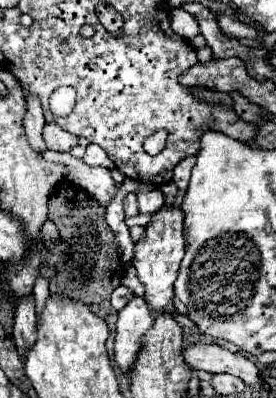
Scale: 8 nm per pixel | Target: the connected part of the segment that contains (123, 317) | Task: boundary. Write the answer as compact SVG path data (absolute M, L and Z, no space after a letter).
M134 296L120 312L118 312L118 326L116 326L116 342L114 342L114 356L116 364L122 372L130 372L136 354L140 350L142 334L146 334L154 324L154 314L150 314L148 304Z

